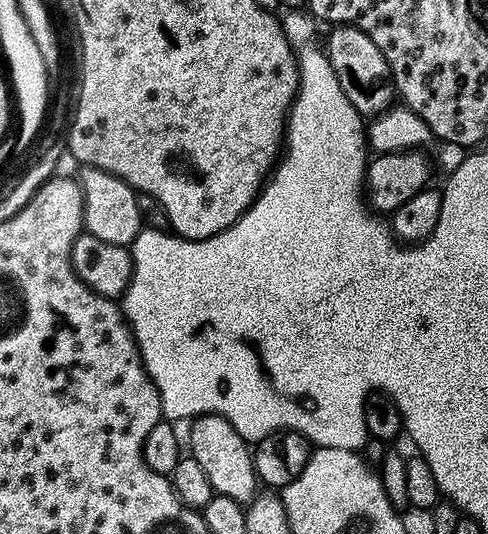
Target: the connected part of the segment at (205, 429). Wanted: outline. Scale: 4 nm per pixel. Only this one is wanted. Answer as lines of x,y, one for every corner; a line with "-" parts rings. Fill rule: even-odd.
197,416
190,427
188,436
186,432
187,447
188,444
192,447
190,456
202,466
213,493
239,502
251,500
258,491
258,479
249,441
243,440
238,430
234,430
234,426
230,426
230,422
221,416

